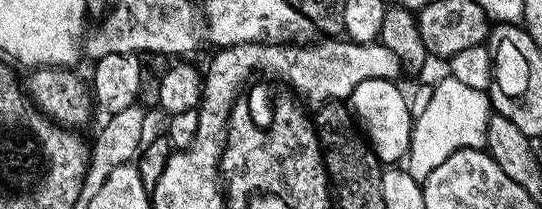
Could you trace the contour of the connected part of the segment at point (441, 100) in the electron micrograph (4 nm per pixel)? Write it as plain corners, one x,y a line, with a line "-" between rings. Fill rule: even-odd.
444,76
412,123
412,139
406,155
406,169
410,176
423,180
434,172
434,168
438,168
438,164
442,164
442,160
446,160
446,156
454,156
454,152
459,150
481,149
486,140
488,120
493,113
489,95
485,91
470,88
451,76

